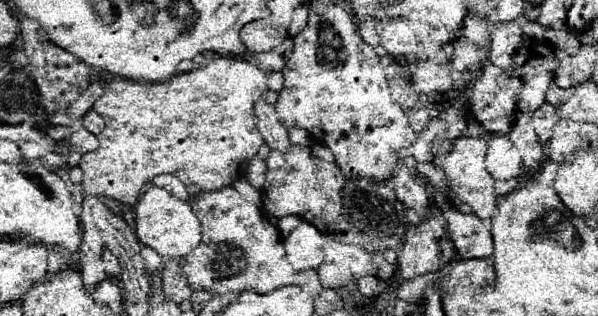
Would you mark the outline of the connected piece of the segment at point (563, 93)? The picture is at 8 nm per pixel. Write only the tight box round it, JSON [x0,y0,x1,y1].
[545,86,573,106]

